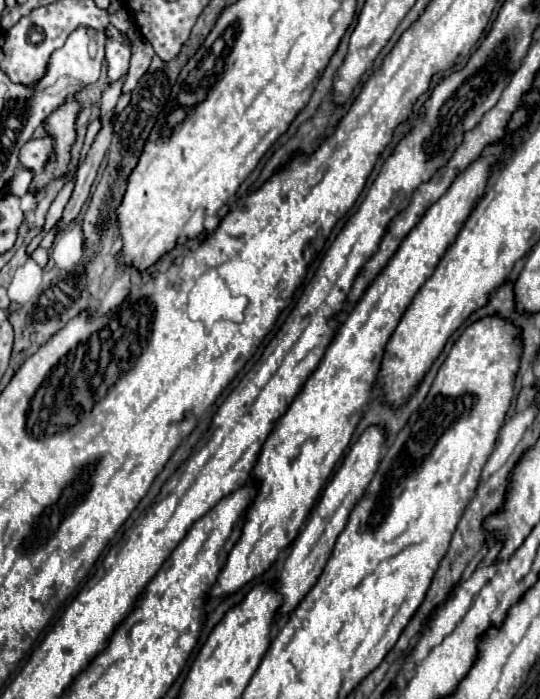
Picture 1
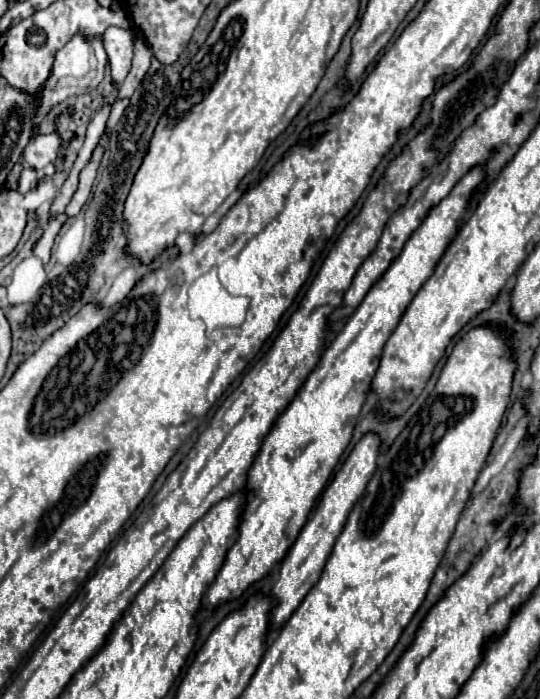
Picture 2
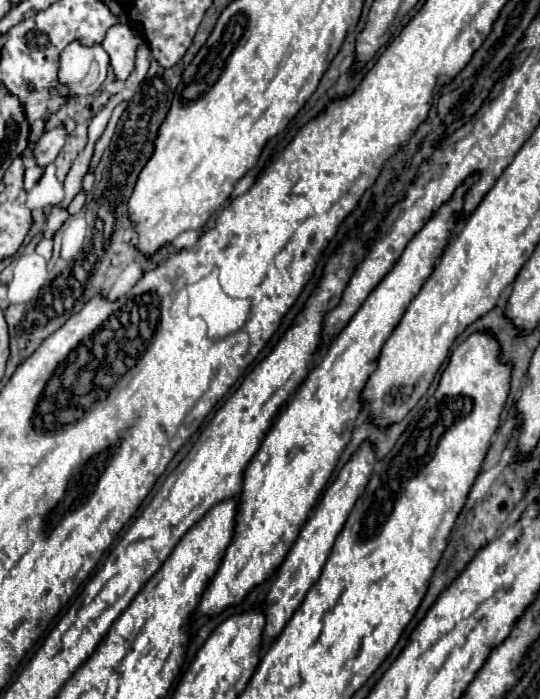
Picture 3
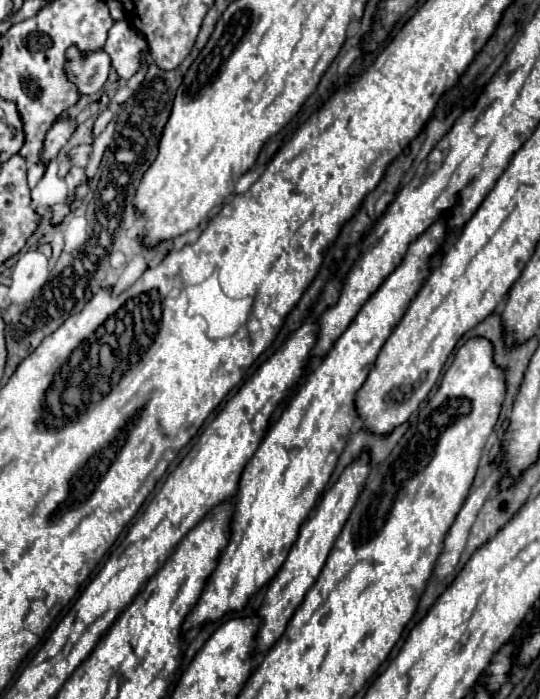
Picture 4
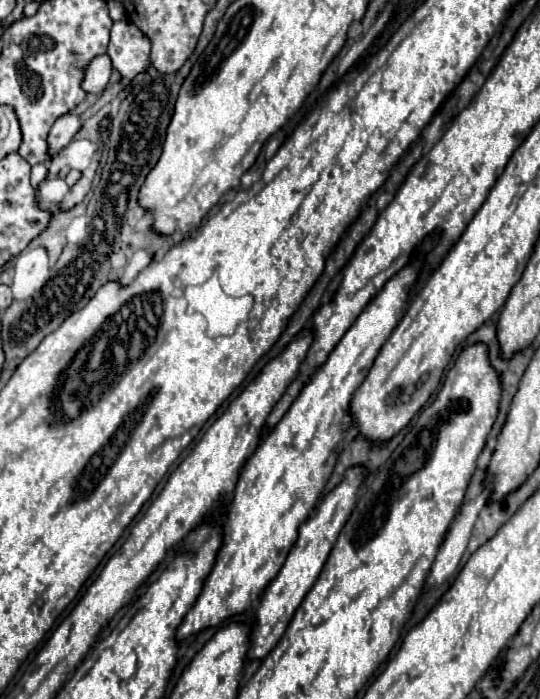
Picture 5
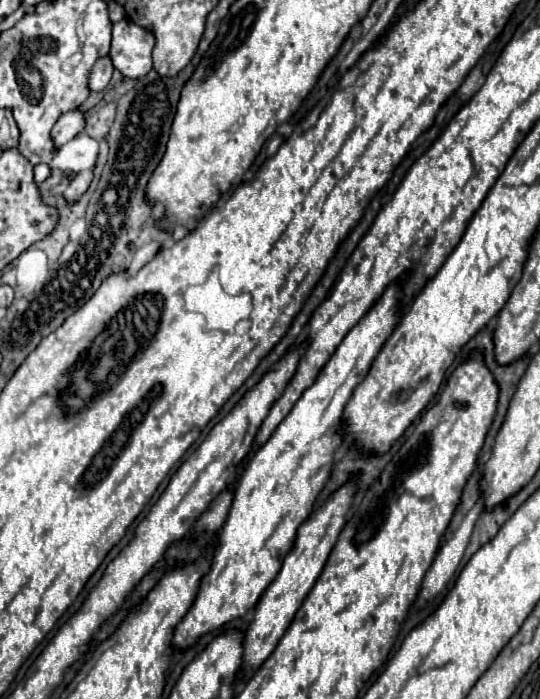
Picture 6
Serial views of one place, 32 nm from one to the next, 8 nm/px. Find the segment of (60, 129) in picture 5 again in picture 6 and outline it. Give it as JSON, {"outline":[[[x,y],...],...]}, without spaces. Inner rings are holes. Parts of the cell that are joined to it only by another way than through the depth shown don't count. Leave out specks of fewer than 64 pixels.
{"outline":[[[70,110],[68,114],[62,114],[52,128],[52,140],[56,148],[60,148],[70,138],[74,138],[78,132],[82,132],[84,126],[86,126],[86,118],[82,110]]]}

